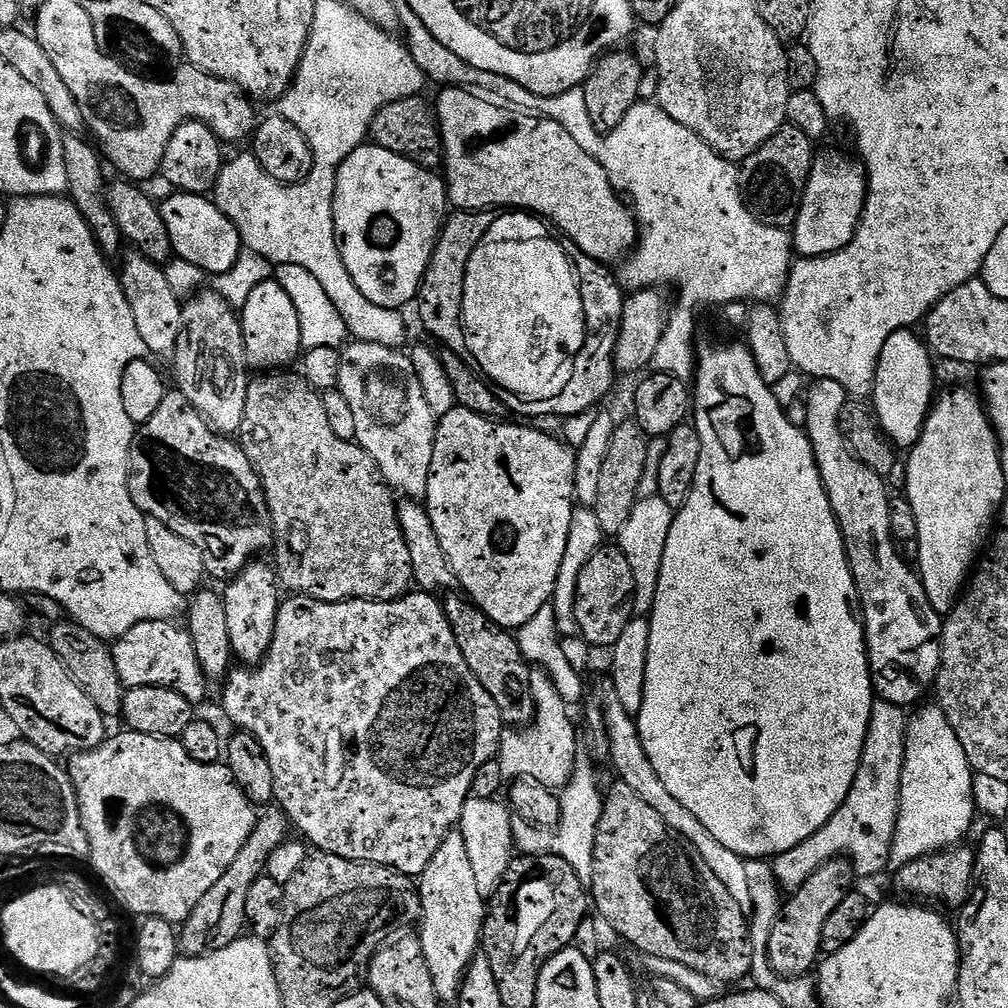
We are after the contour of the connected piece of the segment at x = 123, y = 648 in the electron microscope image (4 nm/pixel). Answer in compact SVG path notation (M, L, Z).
M151 620L130 626L130 630L111 645L114 666L125 689L138 686L172 688L193 706L200 706L204 700L206 677L194 654L194 642L187 627L180 625L179 628L178 625L176 620Z

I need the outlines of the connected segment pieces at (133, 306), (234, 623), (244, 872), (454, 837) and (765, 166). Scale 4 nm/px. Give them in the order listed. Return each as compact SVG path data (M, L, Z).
M135 250L126 252L123 253L125 256L120 268L118 264L118 275L122 290L126 294L126 302L130 302L130 311L134 313L134 323L138 326L136 333L142 338L145 353L153 357L175 357L178 334L182 330L181 297L171 290L161 265L150 262L150 258Z
M260 558L253 559L237 576L231 577L223 588L222 597L226 606L226 623L229 626L233 655L241 665L253 668L269 652L277 610L282 603L282 588L278 583L275 567L271 563L263 564Z
M273 810L273 812L266 813L265 816L263 813L257 819L250 838L246 838L246 846L242 846L242 850L238 850L238 858L234 858L234 862L230 862L230 870L226 870L226 874L222 874L222 878L218 878L218 882L214 882L214 886L210 886L210 890L206 890L206 894L202 894L198 906L194 906L190 918L185 920L179 929L178 948L183 955L205 956L214 950L222 950L222 946L230 946L230 942L240 939L248 923L246 918L246 894L250 894L250 886L254 884L257 878L265 875L272 851L279 844L289 839L289 836L290 821L283 812Z
M460 831L448 832L434 858L430 858L430 866L418 878L418 895L418 912L424 915L418 935L426 966L430 966L430 978L434 978L436 997L441 1002L455 1001L466 970L481 947L486 915L486 896L478 890L474 866L470 866L466 840Z
M786 122L772 138L739 165L740 192L744 195L750 214L758 218L758 222L785 230L791 229L796 223L816 157L816 149L813 147L815 145L811 138Z

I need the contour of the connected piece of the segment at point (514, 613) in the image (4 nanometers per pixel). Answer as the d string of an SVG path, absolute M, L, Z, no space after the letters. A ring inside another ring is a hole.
M462 407L451 408L445 416L439 417L436 425L436 441L434 442L433 462L429 468L428 493L426 495L426 511L430 514L430 522L434 522L434 534L438 534L438 542L442 542L442 550L446 550L448 566L456 576L457 585L466 593L476 607L481 608L490 619L499 626L509 630L518 630L542 606L549 603L558 581L559 570L562 565L563 554L566 551L566 542L570 533L571 514L574 509L574 474L576 473L576 454L563 439L555 440L536 428L527 428L527 423L500 424L499 419L479 416Z

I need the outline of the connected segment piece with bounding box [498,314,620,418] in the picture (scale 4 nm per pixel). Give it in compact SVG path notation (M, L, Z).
M604 316L601 320L593 319L589 323L588 328L592 332L588 340L588 348L584 348L584 356L580 356L580 364L576 364L576 380L572 380L572 384L568 384L568 392L564 392L564 396L556 396L556 400L548 400L548 404L520 404L520 400L516 400L516 396L507 396L507 393L499 393L498 398L503 402L505 409L509 413L513 412L517 417L528 418L524 416L560 416L559 418L567 418L572 415L582 414L588 408L595 408L602 402L609 399L610 393L613 391L614 385L618 380L618 373L615 366L615 344L616 336L619 334L620 316Z

